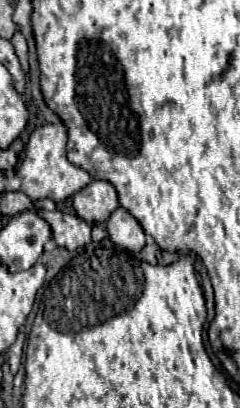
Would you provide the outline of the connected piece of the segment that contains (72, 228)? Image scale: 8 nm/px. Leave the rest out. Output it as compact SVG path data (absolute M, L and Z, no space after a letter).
M37 211L53 231L53 239L59 247L65 247L69 251L76 251L91 243L91 225L79 219L73 213L63 211Z

